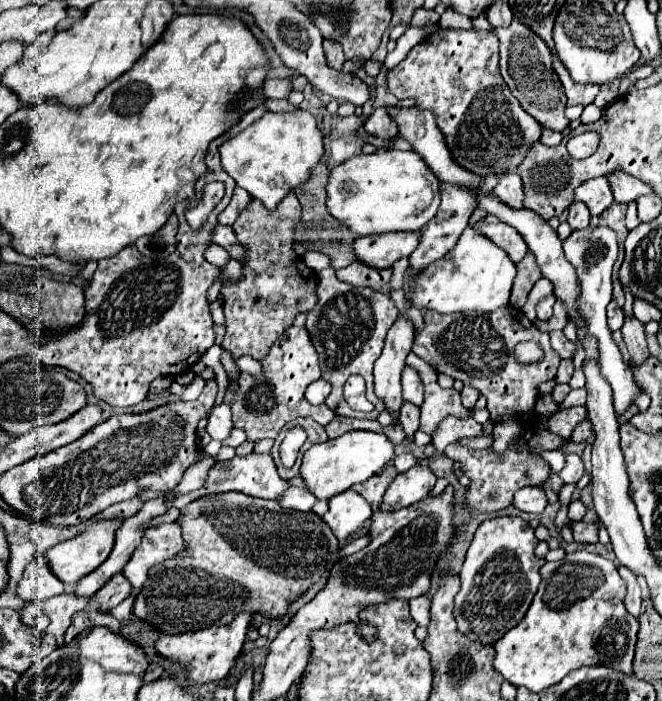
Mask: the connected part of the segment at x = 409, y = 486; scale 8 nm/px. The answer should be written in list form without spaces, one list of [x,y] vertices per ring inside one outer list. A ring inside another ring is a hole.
[[[418,464],[394,478],[392,486],[384,494],[384,508],[398,510],[414,502],[420,502],[430,494],[434,484],[436,484],[436,474],[428,466]]]

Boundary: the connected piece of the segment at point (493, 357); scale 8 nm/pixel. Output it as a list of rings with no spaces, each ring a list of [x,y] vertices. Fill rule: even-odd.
[[[502,306],[500,310],[494,312],[462,312],[462,314],[440,314],[436,310],[426,310],[424,312],[424,330],[416,332],[412,352],[422,356],[428,364],[432,364],[440,374],[448,374],[454,380],[462,380],[466,386],[472,386],[480,390],[480,394],[488,400],[488,412],[490,420],[496,422],[522,422],[528,426],[538,424],[536,416],[536,400],[538,400],[538,386],[550,378],[556,378],[556,370],[560,366],[560,356],[558,352],[552,350],[550,346],[550,336],[546,332],[540,332],[524,314],[522,310],[516,310],[512,306]],[[520,342],[538,342],[540,348],[544,350],[544,358],[540,362],[532,364],[522,364],[516,360],[516,344]]]

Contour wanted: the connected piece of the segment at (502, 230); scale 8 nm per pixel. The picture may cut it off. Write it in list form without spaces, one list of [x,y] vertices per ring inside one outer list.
[[[504,222],[484,224],[480,230],[482,230],[482,234],[488,236],[496,246],[500,246],[502,250],[506,250],[508,256],[510,256],[514,262],[520,262],[520,260],[530,252],[528,246],[526,246],[526,242],[524,242],[524,238],[520,238],[520,234],[518,234],[512,226],[504,224]]]

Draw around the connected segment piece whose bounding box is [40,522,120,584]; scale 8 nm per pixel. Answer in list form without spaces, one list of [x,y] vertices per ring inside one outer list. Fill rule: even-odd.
[[[106,522],[106,526],[90,526],[76,538],[56,544],[40,556],[48,558],[48,564],[52,564],[52,570],[56,570],[62,582],[78,582],[82,576],[94,572],[100,564],[106,562],[114,548],[114,534],[118,526],[120,522]]]

